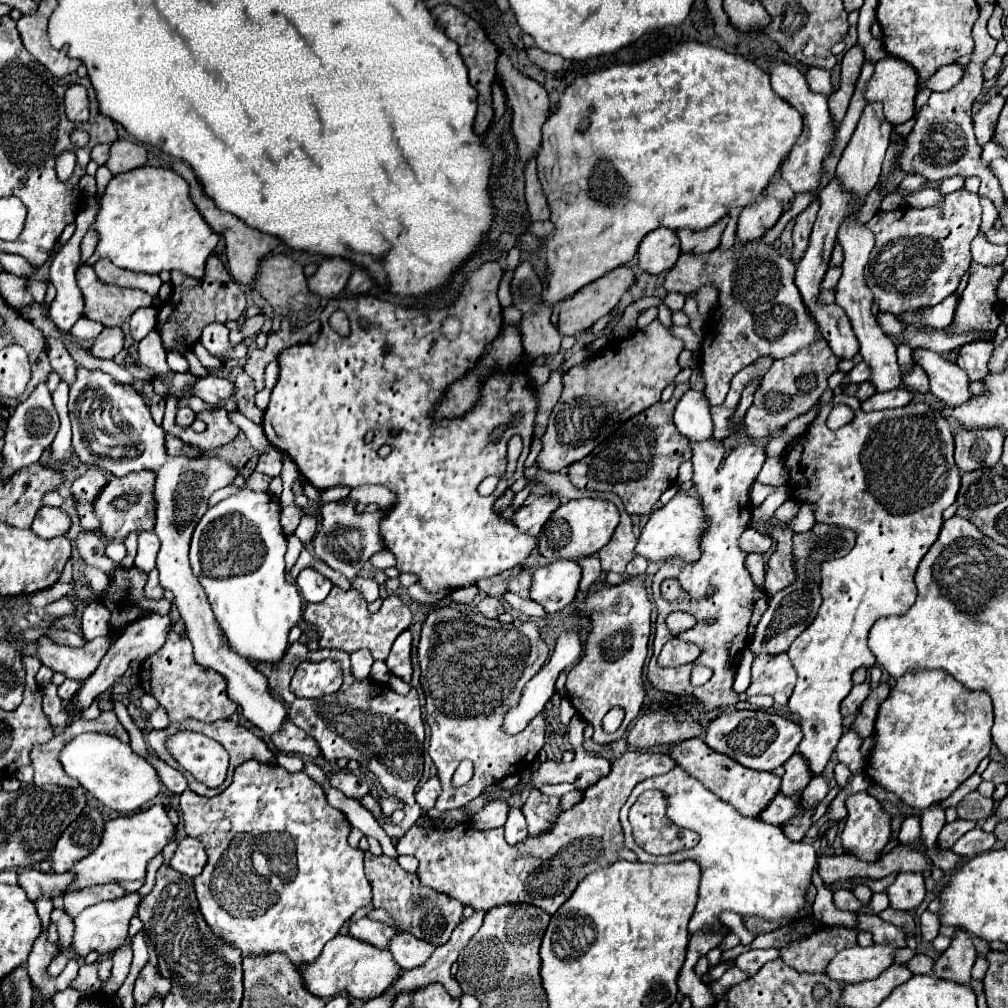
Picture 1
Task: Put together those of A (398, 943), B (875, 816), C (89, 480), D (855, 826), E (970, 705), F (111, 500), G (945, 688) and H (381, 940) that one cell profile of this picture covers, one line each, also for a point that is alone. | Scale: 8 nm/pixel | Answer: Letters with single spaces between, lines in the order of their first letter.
A
B D
C
E G
F
H

